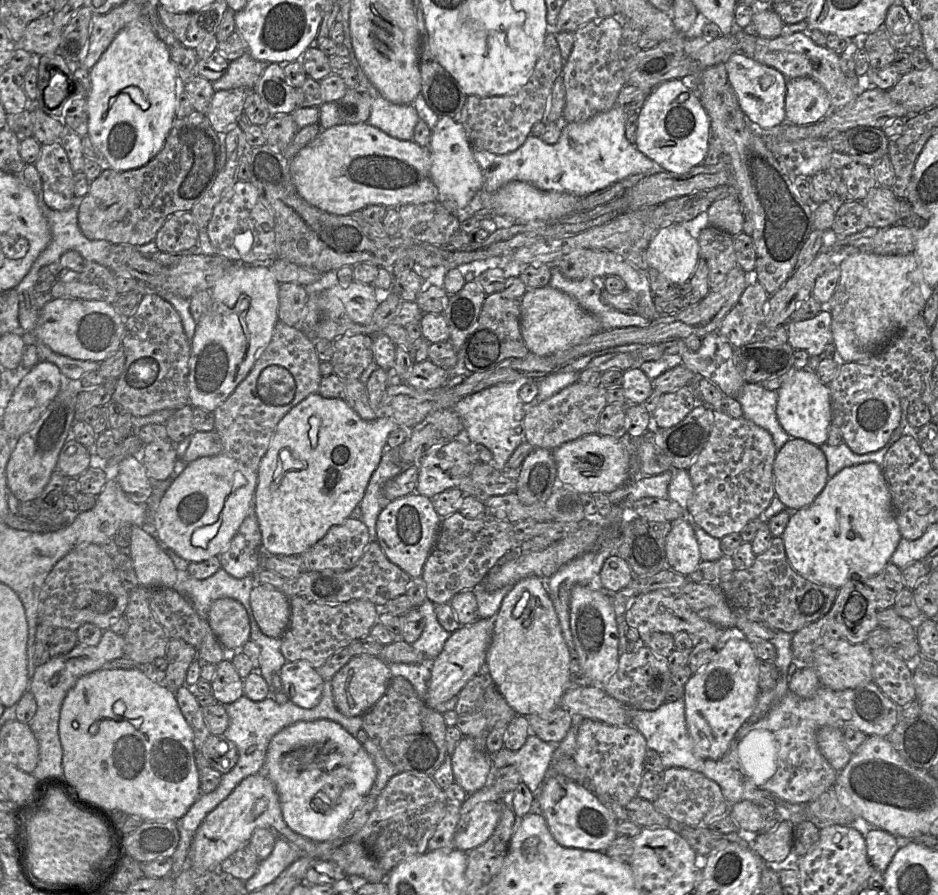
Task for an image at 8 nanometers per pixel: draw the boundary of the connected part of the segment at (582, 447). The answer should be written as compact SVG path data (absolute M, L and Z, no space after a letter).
M598 433L582 436L552 450L557 467L558 483L571 487L577 493L609 494L629 481L630 456L626 439L603 436Z

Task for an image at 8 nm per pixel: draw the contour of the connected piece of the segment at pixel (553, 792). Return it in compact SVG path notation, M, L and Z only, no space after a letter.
M564 776L549 778L537 790L535 799L538 799L539 811L546 819L550 833L563 847L602 852L618 836L619 821L612 811L591 791Z

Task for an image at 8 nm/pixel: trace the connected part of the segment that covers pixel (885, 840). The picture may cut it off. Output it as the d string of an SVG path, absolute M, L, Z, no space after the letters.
M874 827L866 828L864 839L871 865L883 873L899 849L897 839L893 835Z

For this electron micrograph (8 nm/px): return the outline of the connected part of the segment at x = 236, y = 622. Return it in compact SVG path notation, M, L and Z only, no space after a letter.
M220 598L211 604L208 623L224 648L240 651L250 640L247 612L240 602L232 598Z

